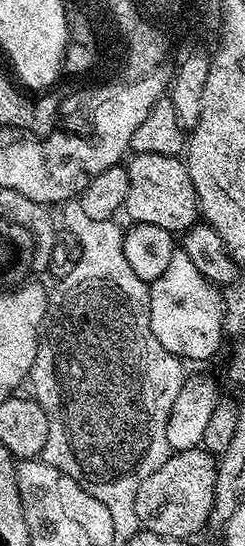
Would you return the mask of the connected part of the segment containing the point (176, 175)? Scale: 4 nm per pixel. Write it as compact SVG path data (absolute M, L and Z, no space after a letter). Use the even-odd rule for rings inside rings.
M133 153L131 158L126 166L128 191L123 213L129 214L133 223L156 224L158 228L173 232L183 232L197 225L201 217L200 205L196 199L196 189L190 180L187 161L157 154Z

